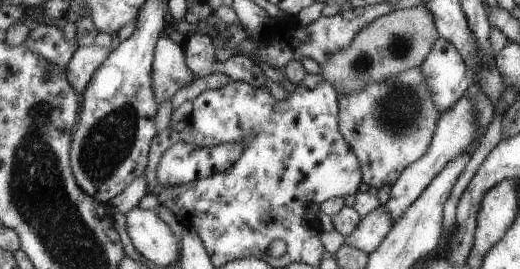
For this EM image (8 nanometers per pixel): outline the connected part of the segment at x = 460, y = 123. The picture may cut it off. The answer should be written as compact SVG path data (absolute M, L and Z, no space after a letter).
M463 95L453 104L451 109L447 109L440 115L439 120L436 121L436 129L433 132L432 141L428 145L427 151L419 160L413 161L401 172L395 183L391 185L389 199L383 205L380 205L381 209L387 210L392 215L393 224L405 213L409 204L412 204L420 196L420 193L439 175L441 169L449 164L449 161L463 155L467 151L467 147L474 151L472 142L476 140L476 136L477 122L475 121L473 102L467 95Z

